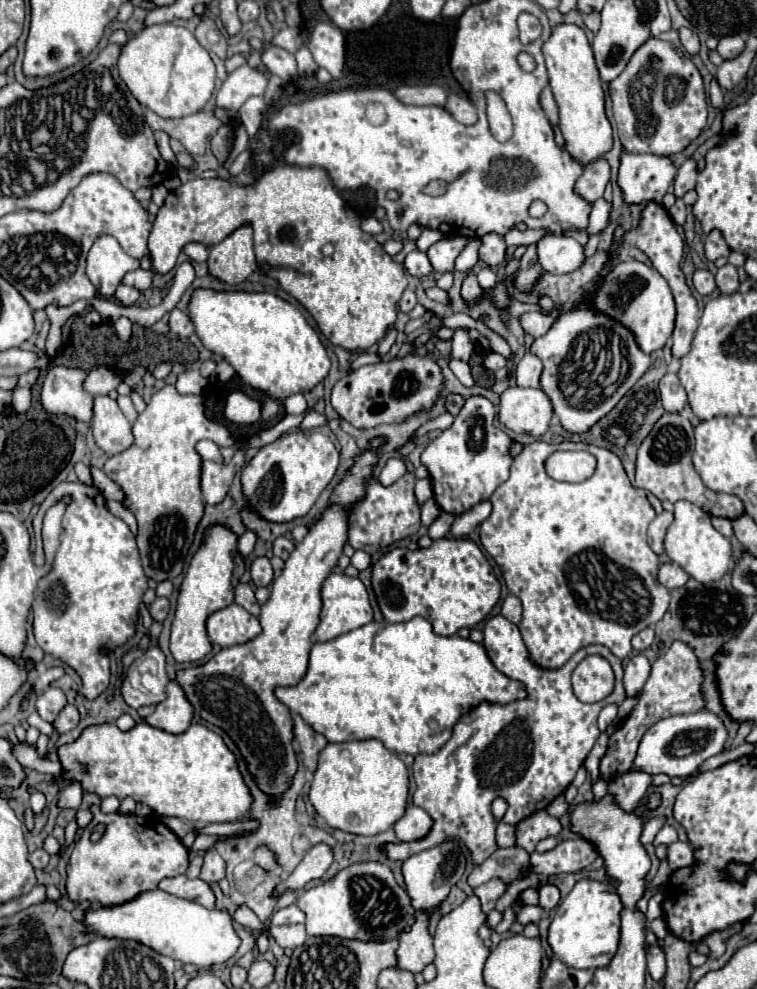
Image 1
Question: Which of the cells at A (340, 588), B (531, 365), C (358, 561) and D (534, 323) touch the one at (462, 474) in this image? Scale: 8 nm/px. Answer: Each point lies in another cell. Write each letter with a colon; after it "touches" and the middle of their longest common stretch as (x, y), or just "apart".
A: apart
B: apart
C: apart
D: apart

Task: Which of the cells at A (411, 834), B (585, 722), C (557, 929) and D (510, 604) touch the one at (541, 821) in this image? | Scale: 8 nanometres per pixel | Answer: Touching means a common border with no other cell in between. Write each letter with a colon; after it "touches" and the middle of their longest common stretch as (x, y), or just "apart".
A: apart
B: touches (530, 815)
C: apart
D: apart

